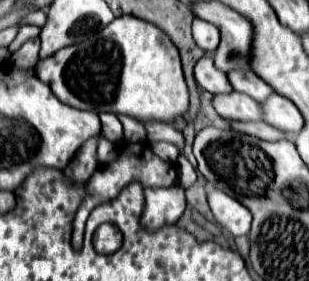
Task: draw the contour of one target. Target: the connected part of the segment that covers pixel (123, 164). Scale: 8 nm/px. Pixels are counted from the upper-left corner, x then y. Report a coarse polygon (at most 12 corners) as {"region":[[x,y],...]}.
{"region":[[144,142],[128,144],[120,160],[86,182],[74,216],[72,246],[82,248],[88,214],[140,182],[178,186],[176,166]]}

